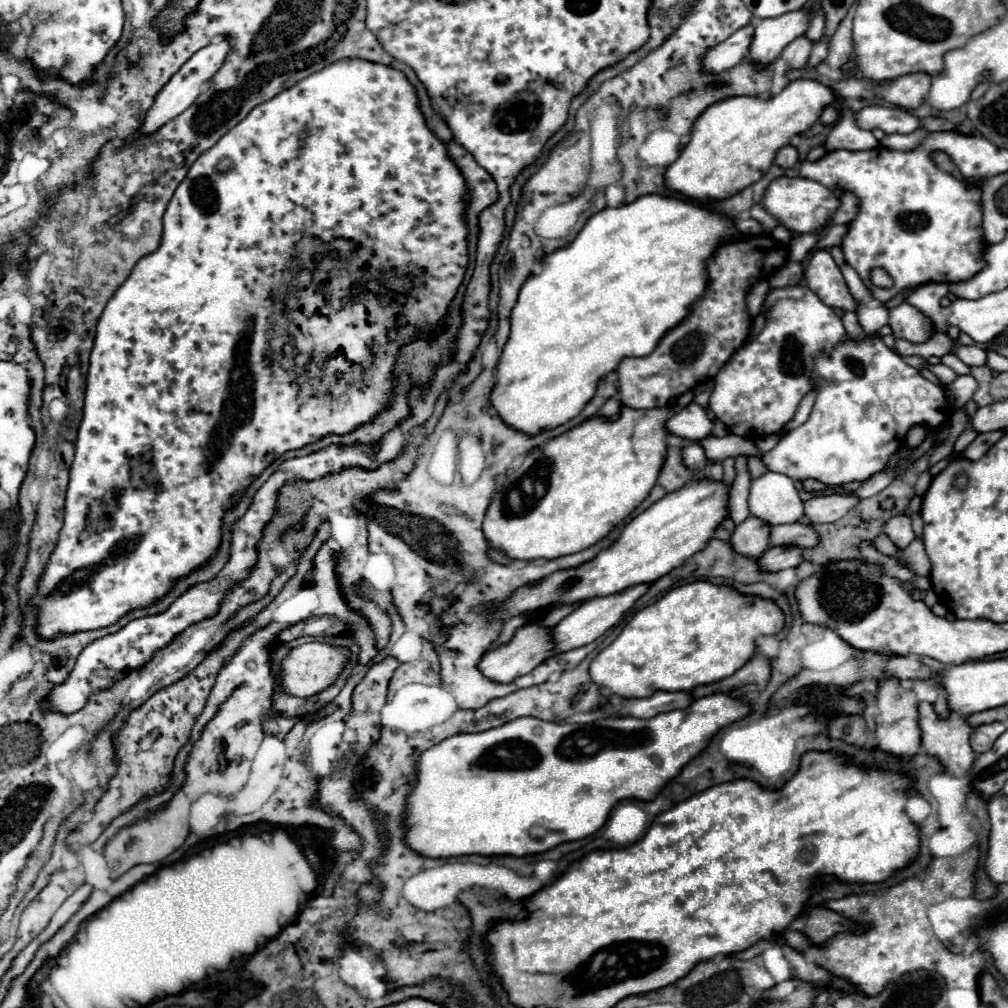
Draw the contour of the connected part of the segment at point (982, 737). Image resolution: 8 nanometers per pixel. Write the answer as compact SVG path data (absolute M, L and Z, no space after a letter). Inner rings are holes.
M986 723L986 725L978 725L972 735L970 735L970 745L976 753L984 753L988 749L992 749L996 737L1000 737L1006 731L1004 723Z

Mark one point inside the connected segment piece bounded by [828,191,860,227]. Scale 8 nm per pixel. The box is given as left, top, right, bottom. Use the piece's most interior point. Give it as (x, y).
(849, 208)

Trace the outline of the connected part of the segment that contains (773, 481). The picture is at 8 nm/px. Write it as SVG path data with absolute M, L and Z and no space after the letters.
M764 473L752 479L748 505L752 515L770 525L794 523L804 517L804 501L800 501L794 481L780 473Z

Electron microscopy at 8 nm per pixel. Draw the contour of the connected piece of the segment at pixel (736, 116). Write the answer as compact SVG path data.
M792 81L782 93L768 99L728 97L710 105L696 121L690 141L680 157L666 169L666 185L698 201L724 199L758 181L774 163L780 147L792 137L806 133L818 121L822 111L838 99L830 85L820 81Z

